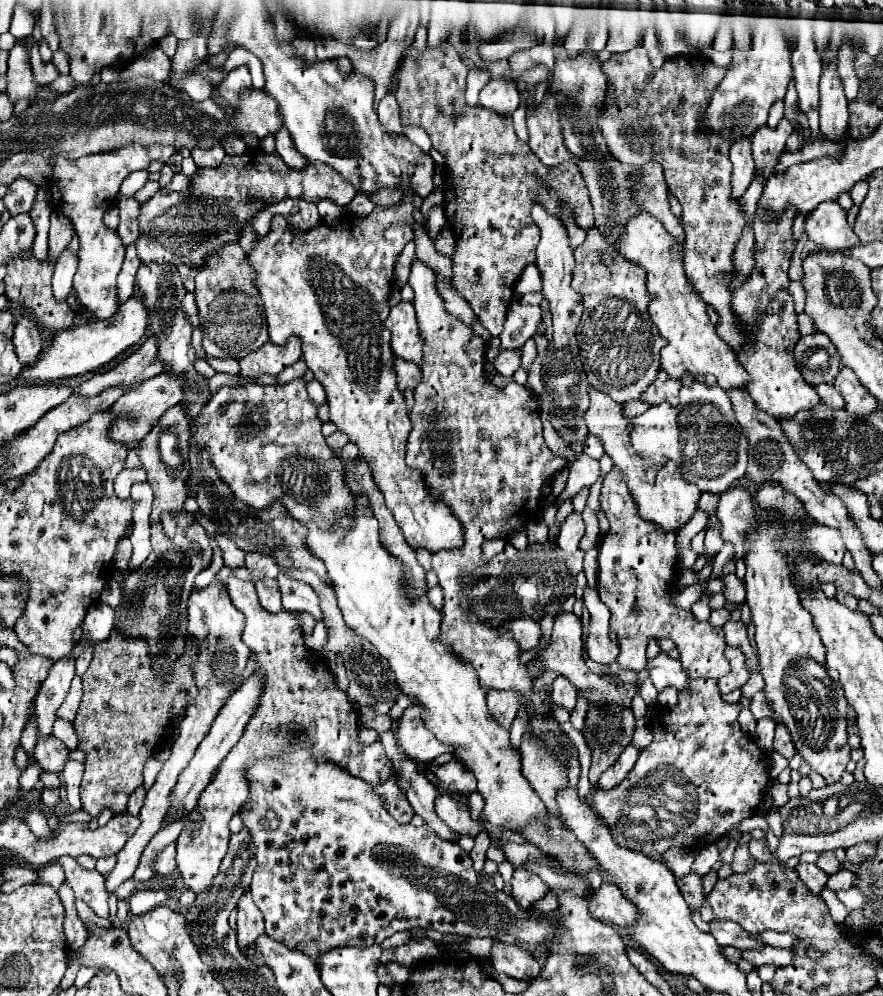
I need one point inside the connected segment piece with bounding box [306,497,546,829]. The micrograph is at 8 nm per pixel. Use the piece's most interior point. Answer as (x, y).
(368, 580)

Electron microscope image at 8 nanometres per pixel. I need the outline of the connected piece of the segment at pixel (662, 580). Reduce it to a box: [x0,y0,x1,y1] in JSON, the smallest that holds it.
[598,467,730,679]

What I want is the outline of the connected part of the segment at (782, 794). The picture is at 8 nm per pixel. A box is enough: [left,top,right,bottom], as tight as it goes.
[769,782,790,808]

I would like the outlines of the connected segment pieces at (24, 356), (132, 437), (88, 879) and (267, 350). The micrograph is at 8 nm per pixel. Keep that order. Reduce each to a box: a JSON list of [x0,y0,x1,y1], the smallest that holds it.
[[12,317,42,367],[110,373,184,441],[58,855,108,919],[240,339,300,379]]

